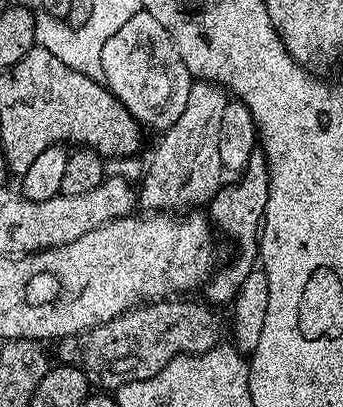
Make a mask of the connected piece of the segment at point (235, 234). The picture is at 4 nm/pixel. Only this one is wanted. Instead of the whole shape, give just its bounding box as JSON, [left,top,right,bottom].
[203,150,269,306]

